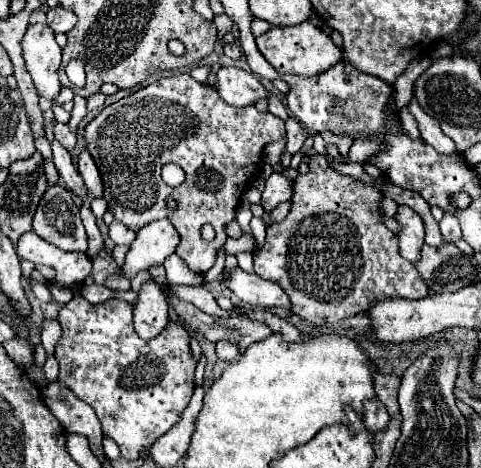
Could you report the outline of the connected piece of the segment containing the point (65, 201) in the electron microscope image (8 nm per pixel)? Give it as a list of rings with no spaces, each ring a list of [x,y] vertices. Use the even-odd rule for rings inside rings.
[[[60,184],[50,186],[44,192],[44,198],[40,200],[40,206],[34,214],[32,228],[40,238],[44,238],[46,242],[50,242],[52,246],[56,246],[64,252],[86,252],[86,248],[88,248],[88,236],[86,236],[86,230],[80,220],[80,210],[74,204],[74,200],[70,198],[68,190],[64,190]]]

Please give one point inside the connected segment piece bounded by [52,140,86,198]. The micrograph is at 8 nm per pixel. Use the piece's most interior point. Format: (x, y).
(62, 159)

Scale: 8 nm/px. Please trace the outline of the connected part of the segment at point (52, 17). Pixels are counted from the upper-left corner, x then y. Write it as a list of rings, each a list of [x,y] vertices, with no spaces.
[[[56,6],[52,10],[48,10],[46,14],[46,24],[54,30],[54,32],[68,32],[68,26],[72,26],[72,22],[76,22],[76,16],[72,16],[72,12],[64,10],[62,6]]]

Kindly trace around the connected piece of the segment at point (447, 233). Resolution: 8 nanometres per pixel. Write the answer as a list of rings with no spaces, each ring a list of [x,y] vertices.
[[[444,214],[444,218],[438,222],[440,224],[440,230],[442,230],[442,236],[446,242],[454,242],[462,236],[462,230],[460,230],[460,222],[454,214]]]

